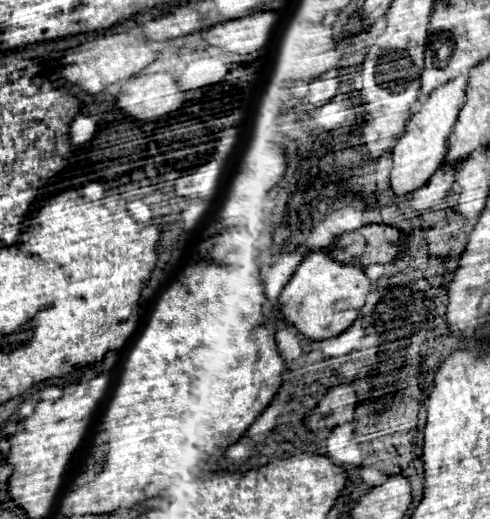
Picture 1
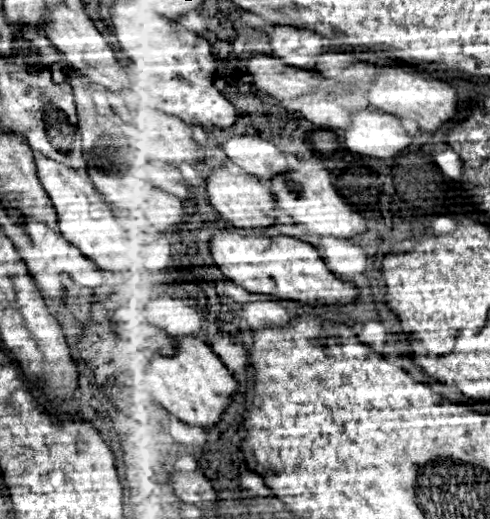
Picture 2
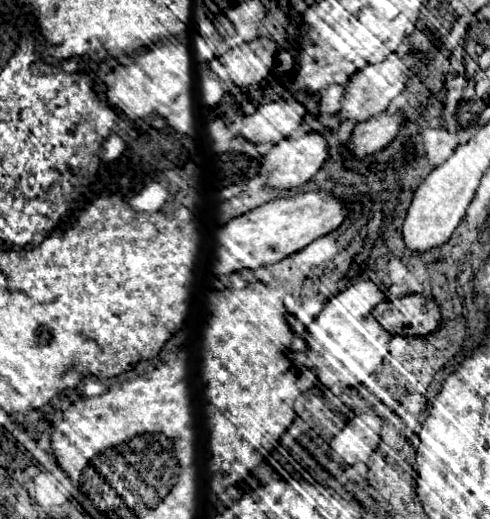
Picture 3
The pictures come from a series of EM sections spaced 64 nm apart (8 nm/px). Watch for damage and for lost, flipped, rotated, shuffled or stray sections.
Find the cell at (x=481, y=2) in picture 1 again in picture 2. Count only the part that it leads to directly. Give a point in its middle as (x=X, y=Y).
(x=27, y=104)

